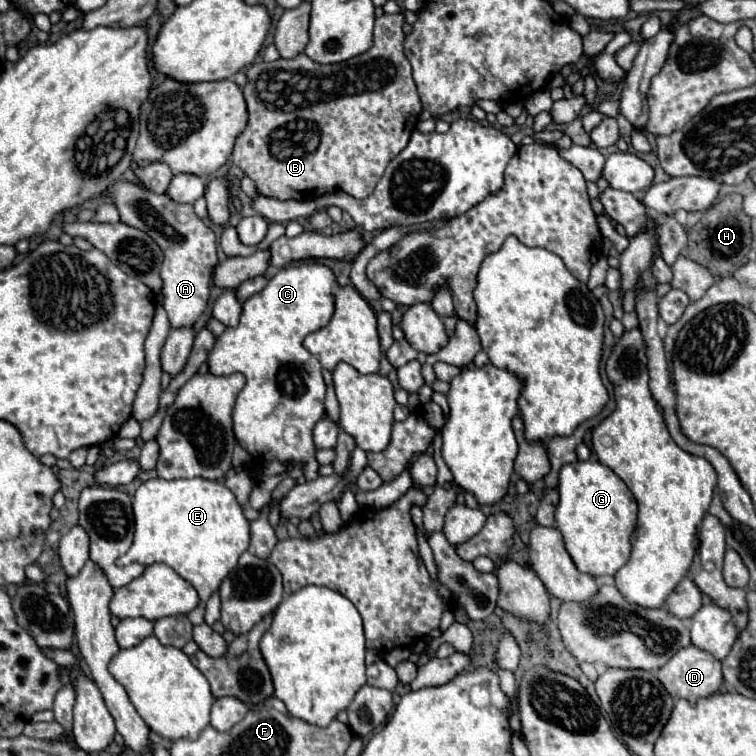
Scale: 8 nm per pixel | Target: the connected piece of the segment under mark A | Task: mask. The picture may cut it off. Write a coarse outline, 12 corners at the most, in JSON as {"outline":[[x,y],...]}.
{"outline":[[142,184],[106,190],[162,248],[164,310],[192,326],[210,298],[216,234]]}

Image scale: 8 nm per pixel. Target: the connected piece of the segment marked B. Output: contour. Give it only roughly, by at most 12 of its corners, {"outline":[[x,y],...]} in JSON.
{"outline":[[404,16],[320,66],[252,64],[234,150],[262,196],[366,198],[422,104]]}

